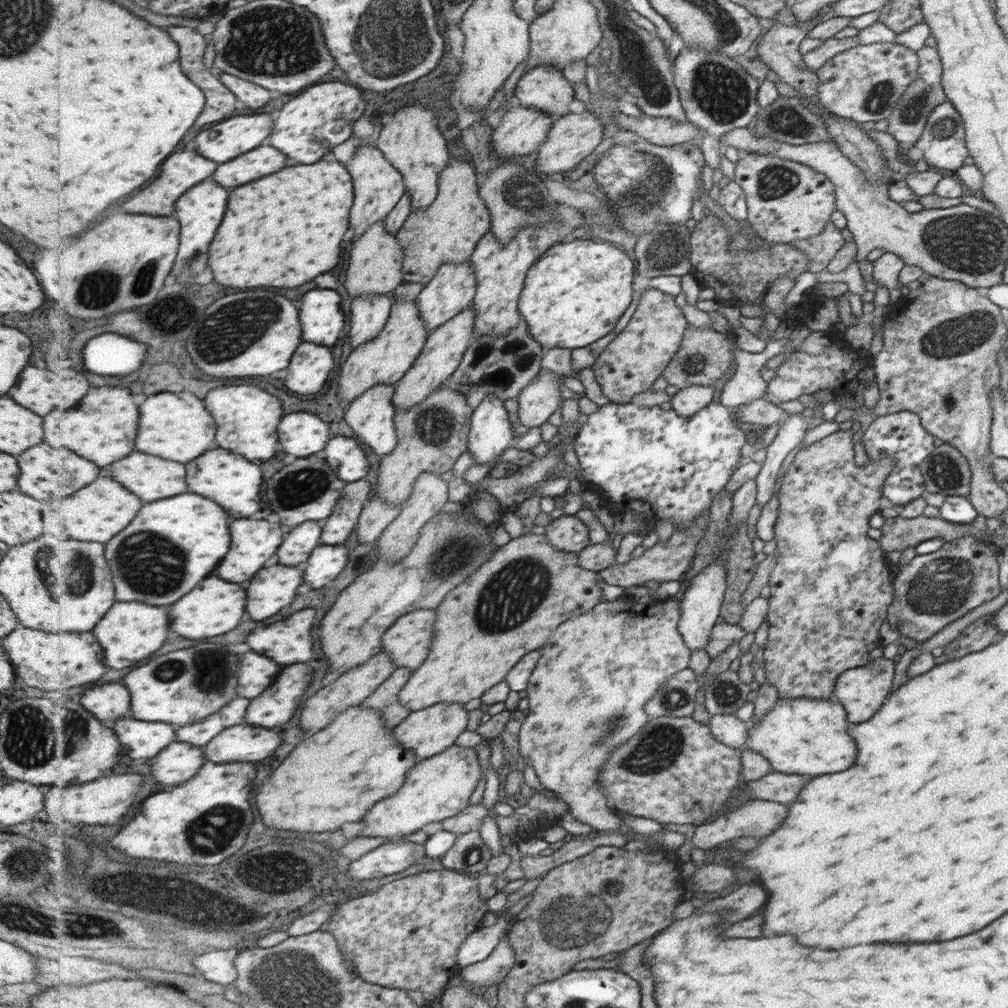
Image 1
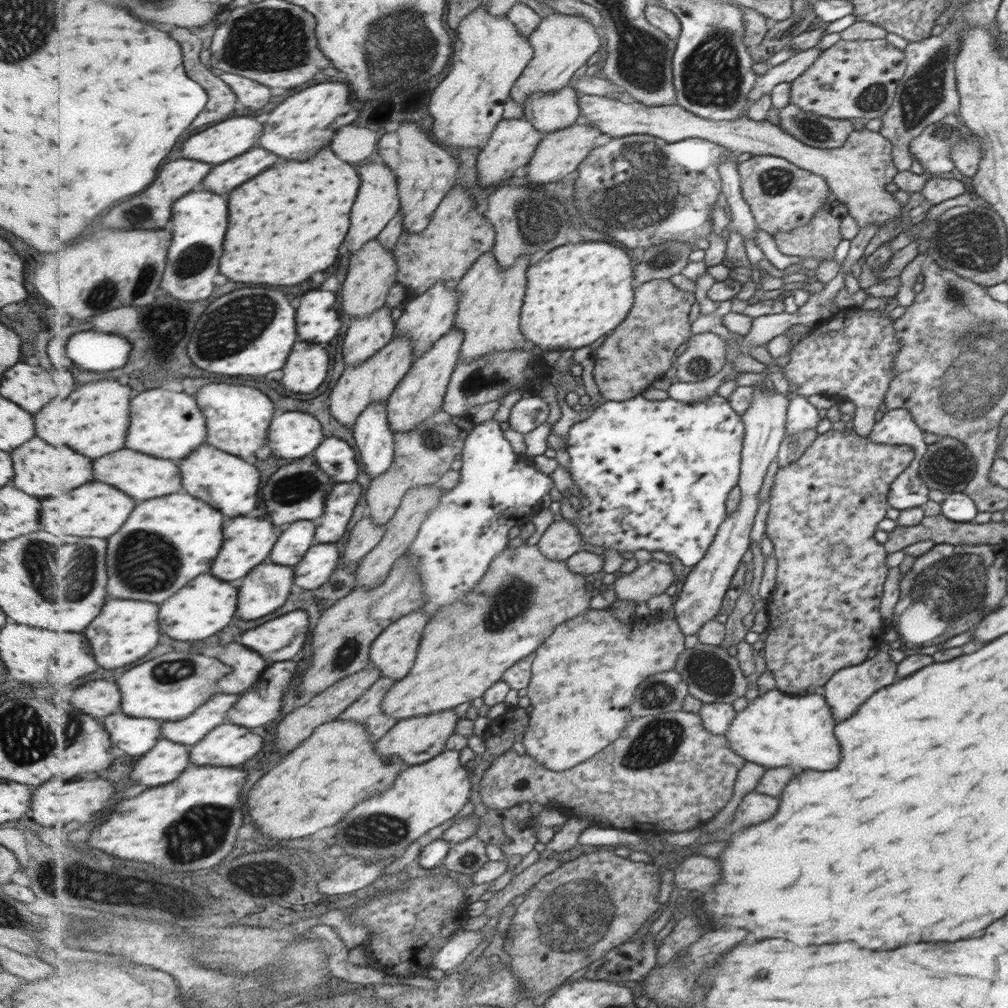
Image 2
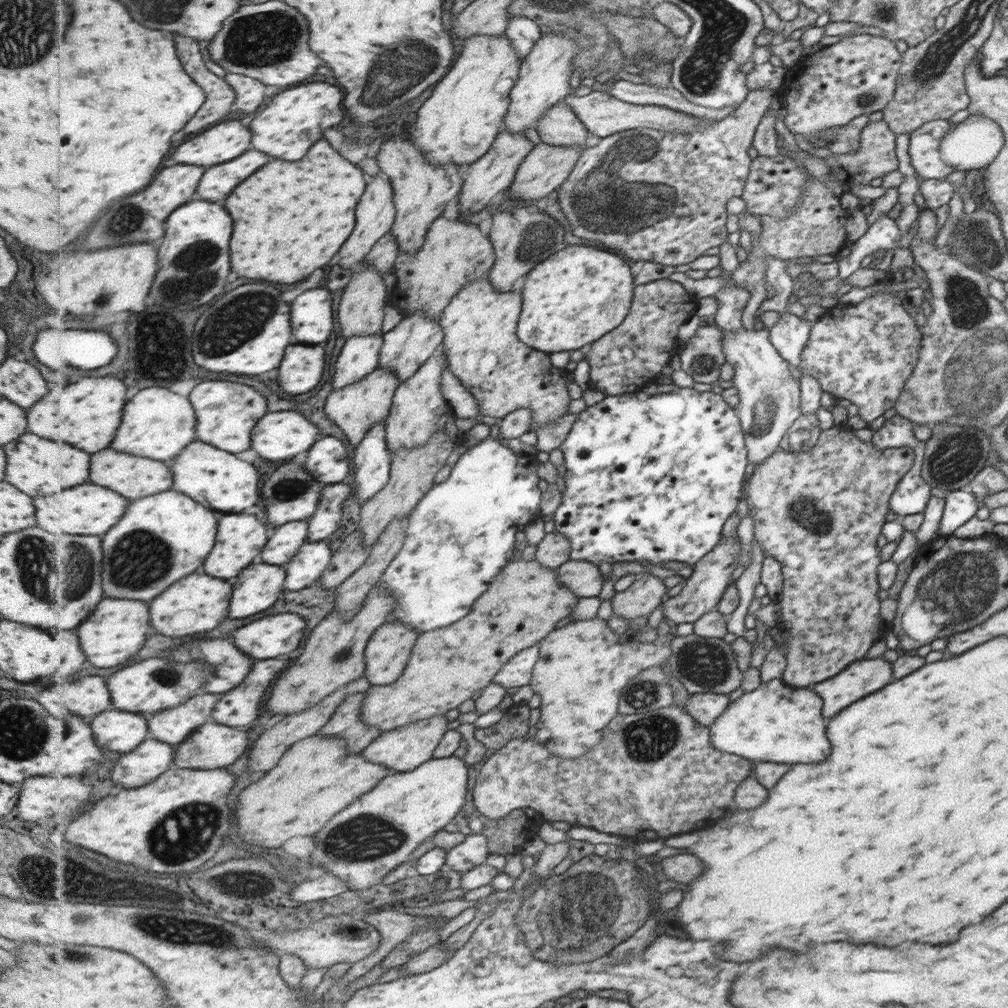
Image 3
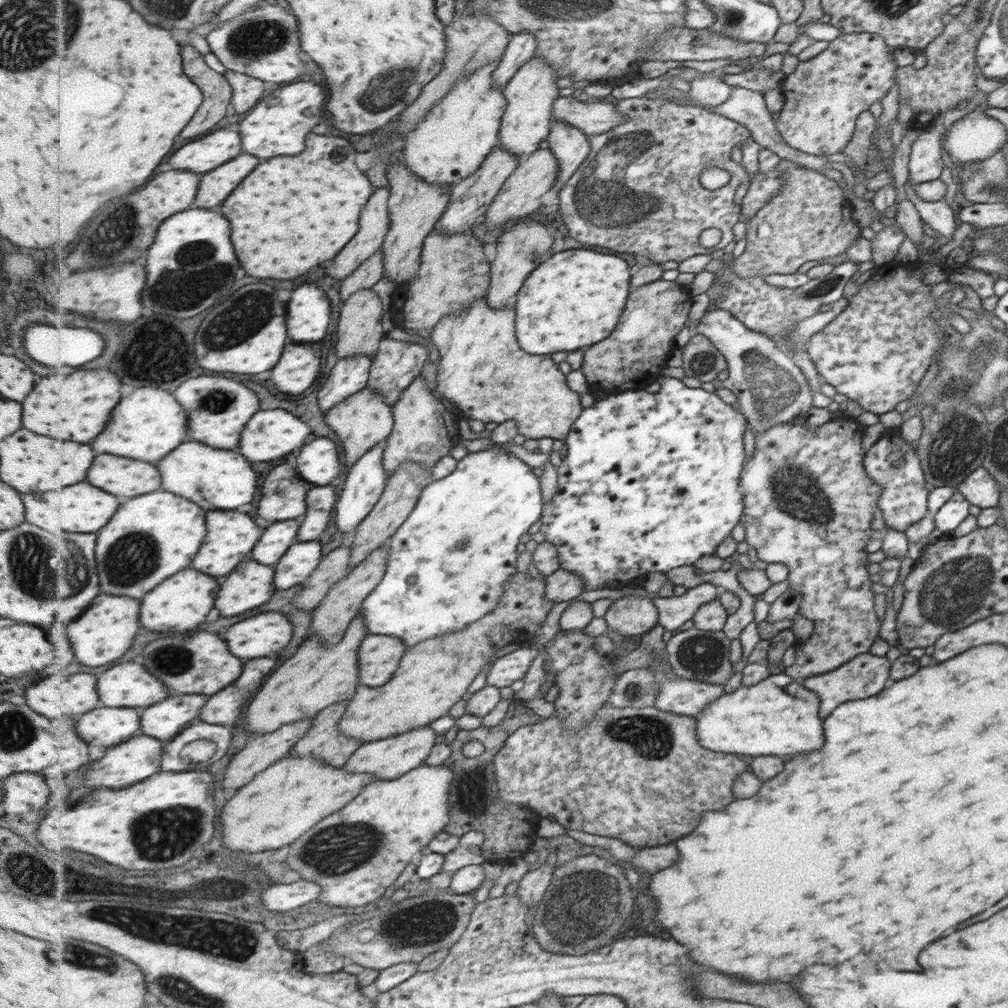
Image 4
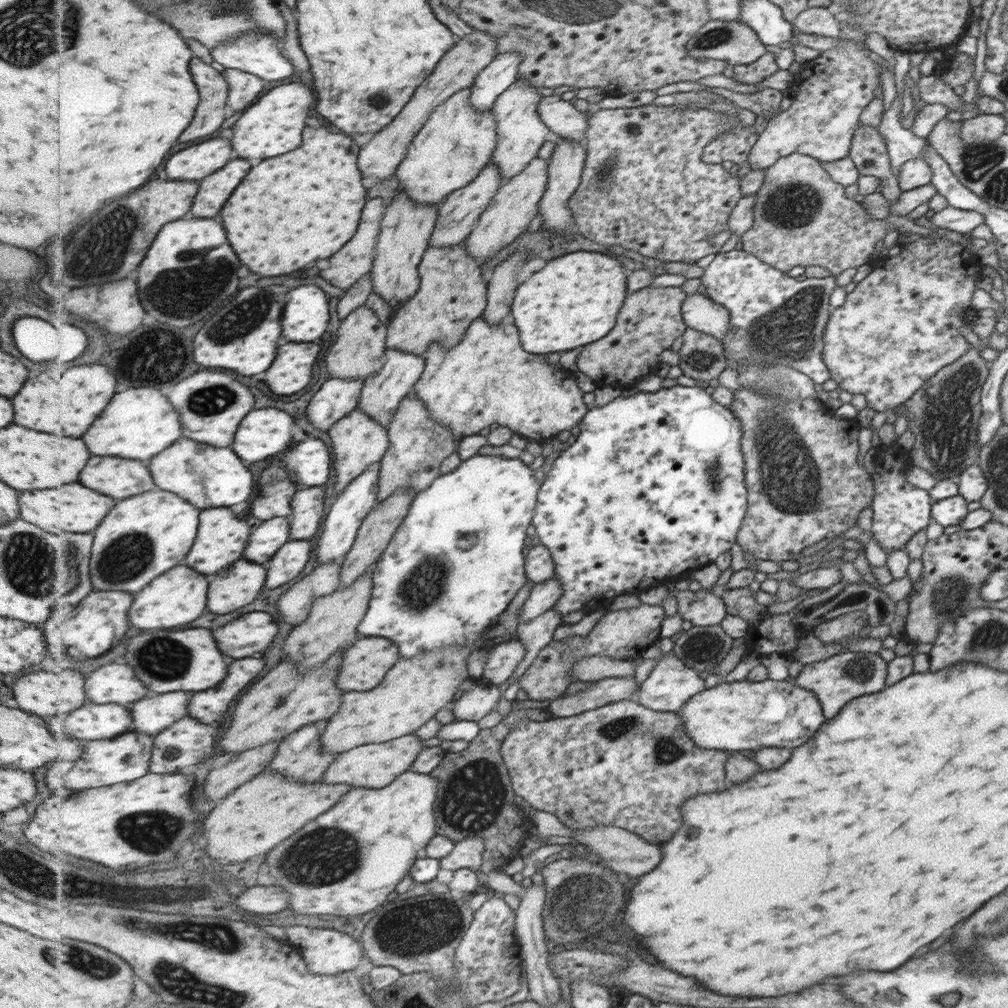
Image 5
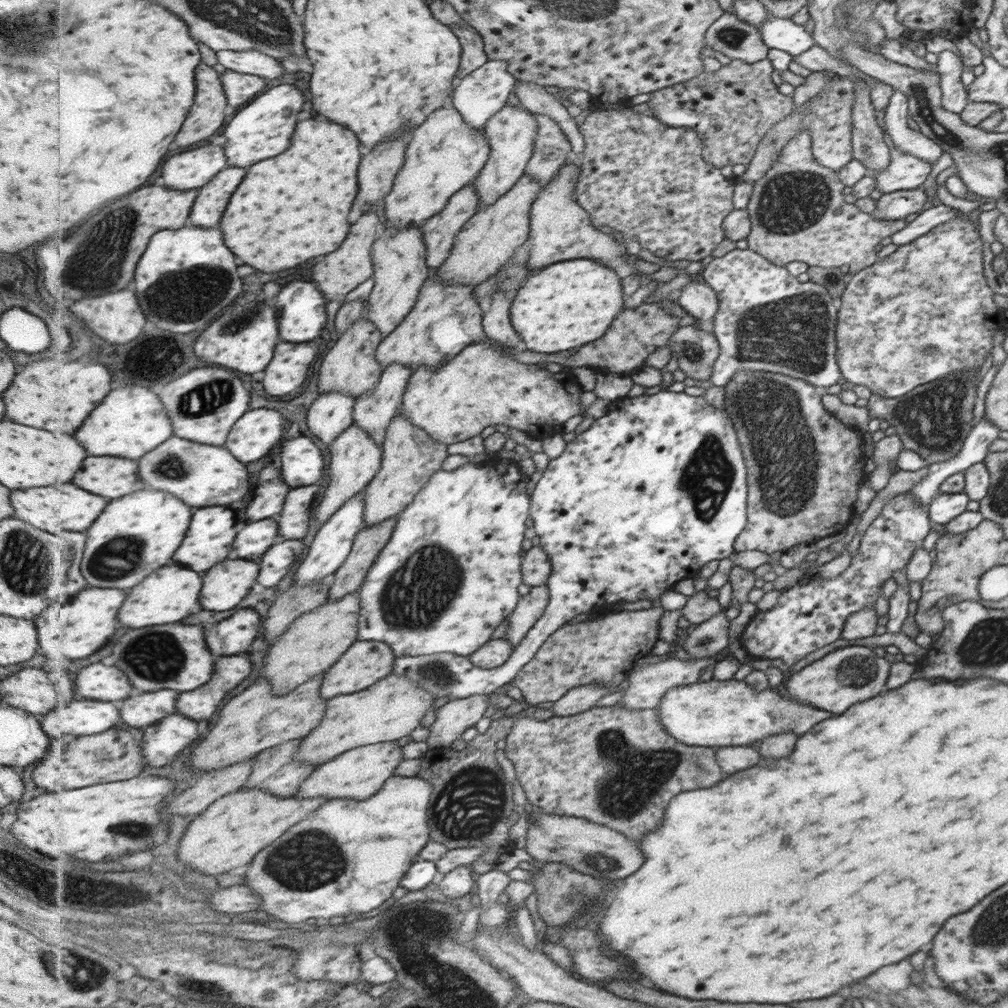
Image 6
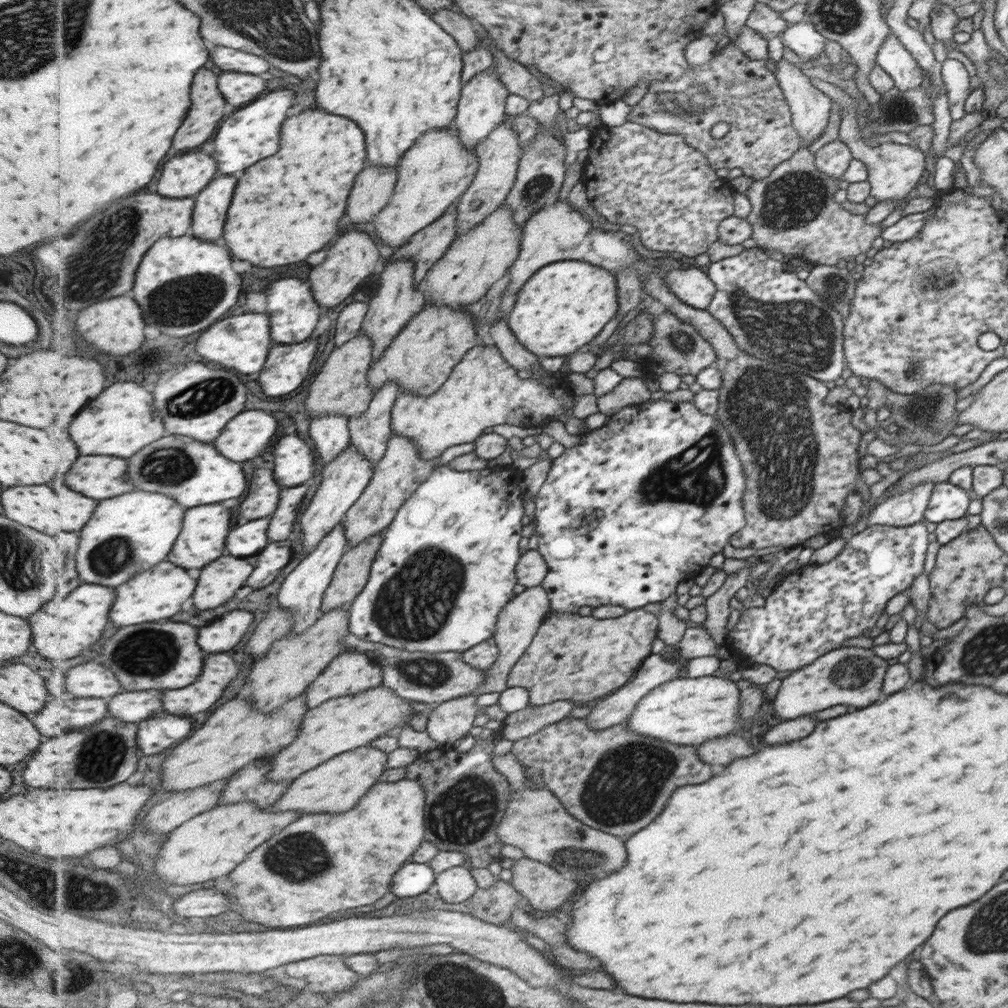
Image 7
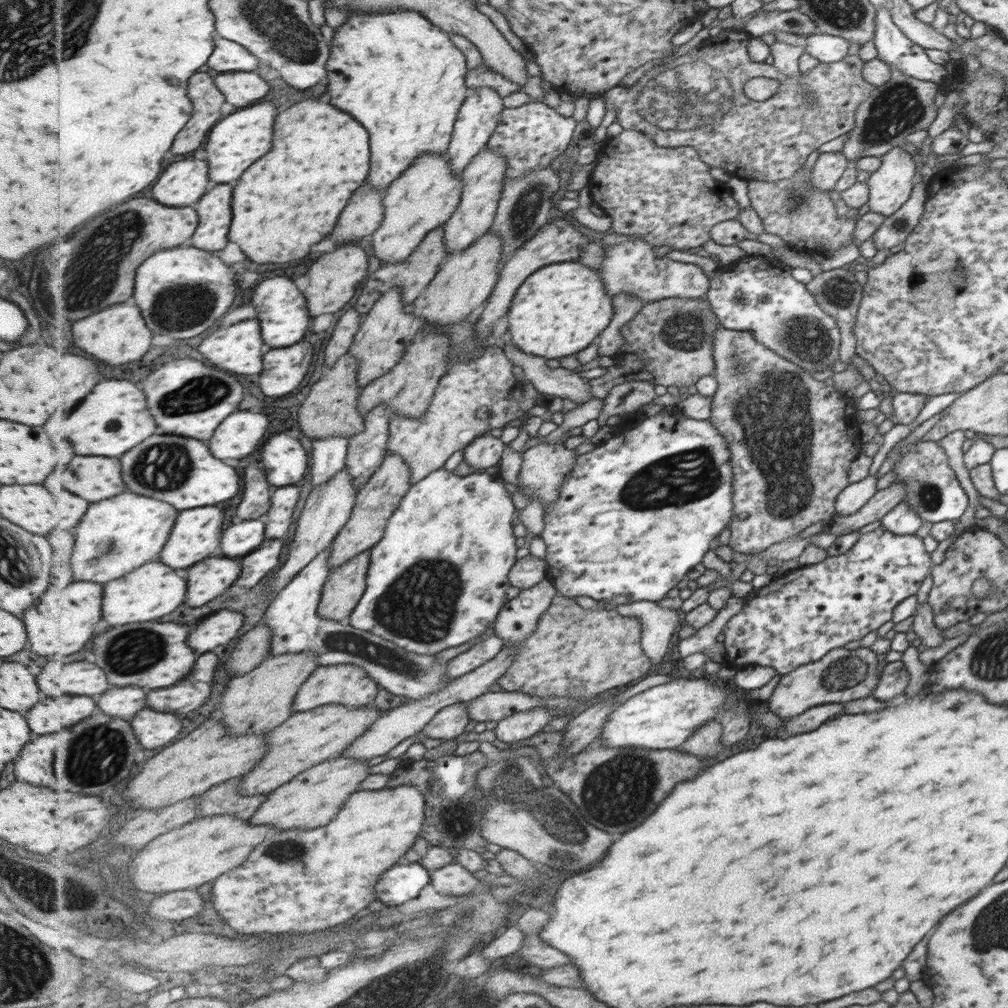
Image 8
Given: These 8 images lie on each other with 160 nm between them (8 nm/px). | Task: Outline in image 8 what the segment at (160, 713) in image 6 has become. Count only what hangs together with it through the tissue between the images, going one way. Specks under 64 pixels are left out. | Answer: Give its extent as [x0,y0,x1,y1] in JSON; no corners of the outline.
[99,686,147,718]

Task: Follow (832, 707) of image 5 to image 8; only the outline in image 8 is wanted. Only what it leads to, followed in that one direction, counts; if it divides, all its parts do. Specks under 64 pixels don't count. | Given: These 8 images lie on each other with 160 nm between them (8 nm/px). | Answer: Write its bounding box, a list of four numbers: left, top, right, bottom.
[765,647,880,720]

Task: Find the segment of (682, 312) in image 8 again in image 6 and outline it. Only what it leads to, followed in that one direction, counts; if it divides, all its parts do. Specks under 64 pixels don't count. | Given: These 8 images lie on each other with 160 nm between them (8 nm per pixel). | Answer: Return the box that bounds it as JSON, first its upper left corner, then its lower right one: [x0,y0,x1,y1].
[670,322,719,380]

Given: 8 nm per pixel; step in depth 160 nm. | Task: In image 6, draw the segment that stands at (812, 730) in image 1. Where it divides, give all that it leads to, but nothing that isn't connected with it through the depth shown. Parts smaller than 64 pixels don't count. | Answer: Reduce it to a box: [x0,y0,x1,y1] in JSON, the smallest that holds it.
[657,678,831,746]

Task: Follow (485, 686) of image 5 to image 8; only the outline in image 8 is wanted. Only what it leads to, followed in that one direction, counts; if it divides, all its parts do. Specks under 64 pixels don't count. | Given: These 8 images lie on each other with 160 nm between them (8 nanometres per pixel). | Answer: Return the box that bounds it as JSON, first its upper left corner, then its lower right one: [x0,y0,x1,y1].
[423,702,471,740]

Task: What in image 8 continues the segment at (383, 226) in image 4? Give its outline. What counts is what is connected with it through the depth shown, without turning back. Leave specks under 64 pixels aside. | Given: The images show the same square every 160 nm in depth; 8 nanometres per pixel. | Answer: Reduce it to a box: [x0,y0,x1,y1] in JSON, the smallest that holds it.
[307,244,369,316]

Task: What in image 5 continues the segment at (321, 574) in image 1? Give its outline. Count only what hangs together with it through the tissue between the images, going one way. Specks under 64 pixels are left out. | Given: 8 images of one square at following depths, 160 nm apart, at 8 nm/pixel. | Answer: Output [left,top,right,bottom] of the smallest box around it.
[269,540,313,588]

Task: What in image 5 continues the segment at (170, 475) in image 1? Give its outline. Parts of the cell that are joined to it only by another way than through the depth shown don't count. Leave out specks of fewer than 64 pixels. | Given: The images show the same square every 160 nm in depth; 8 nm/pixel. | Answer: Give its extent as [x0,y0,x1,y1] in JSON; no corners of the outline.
[79,456,157,500]

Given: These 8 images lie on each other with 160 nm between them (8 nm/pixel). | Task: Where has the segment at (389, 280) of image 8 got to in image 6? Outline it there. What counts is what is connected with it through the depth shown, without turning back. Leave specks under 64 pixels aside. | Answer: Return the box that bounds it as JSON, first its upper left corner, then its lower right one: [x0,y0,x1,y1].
[422,182,480,270]

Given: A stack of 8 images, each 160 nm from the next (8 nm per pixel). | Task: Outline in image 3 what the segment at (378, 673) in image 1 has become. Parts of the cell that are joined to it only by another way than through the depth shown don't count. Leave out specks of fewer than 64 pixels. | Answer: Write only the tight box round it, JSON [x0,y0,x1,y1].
[247,676,371,772]

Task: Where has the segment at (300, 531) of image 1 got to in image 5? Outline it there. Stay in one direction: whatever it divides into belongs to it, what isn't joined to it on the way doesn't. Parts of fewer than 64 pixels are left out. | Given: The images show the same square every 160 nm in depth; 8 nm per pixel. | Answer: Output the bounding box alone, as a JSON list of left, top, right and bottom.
[247,518,291,564]

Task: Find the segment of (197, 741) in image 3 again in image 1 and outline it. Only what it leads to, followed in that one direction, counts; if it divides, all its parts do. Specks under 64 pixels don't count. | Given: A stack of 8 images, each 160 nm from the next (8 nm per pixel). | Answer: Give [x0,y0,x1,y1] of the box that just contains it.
[207,724,283,762]

